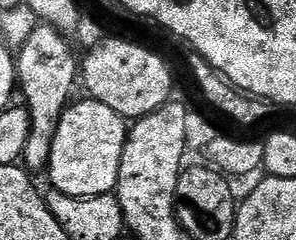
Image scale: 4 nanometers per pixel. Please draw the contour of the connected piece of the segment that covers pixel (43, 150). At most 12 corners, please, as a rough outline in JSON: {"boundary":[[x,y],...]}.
{"boundary":[[40,24],[17,54],[33,119],[21,162],[46,171],[77,86],[70,41]]}

